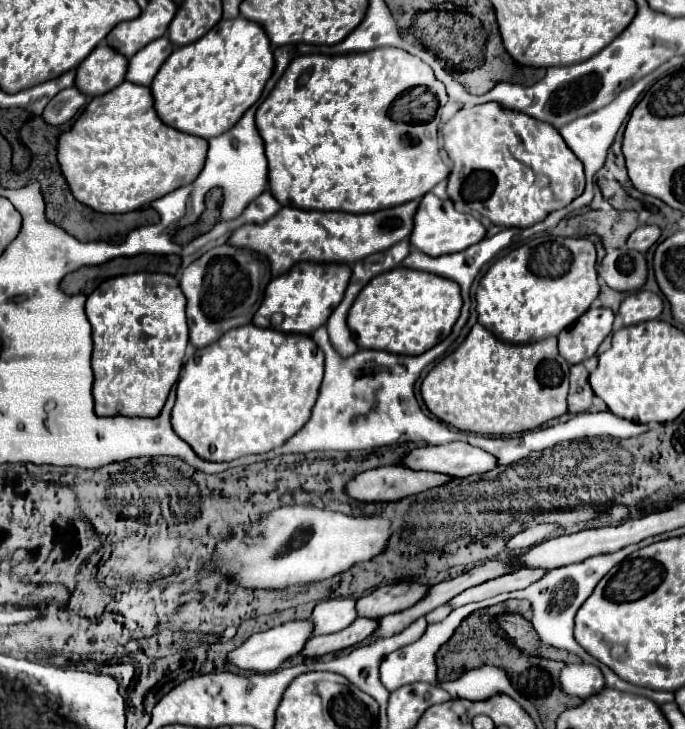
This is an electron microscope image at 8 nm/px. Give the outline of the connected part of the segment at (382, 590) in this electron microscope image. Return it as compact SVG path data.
M412 580L380 586L372 594L356 600L356 612L362 618L382 618L386 614L394 614L414 606L426 594L426 590L428 586Z

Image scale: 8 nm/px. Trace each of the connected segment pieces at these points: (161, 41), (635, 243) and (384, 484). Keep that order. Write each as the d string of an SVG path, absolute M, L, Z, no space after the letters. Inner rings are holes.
M162 36L156 42L150 42L150 46L144 46L138 54L134 54L134 58L130 58L126 80L134 82L134 84L150 86L154 76L158 74L160 66L172 54L172 50L174 50L174 46L168 40L168 36Z
M638 226L634 230L634 234L630 234L630 238L628 238L628 246L632 250L646 254L650 250L650 246L654 246L658 242L658 238L660 238L658 226Z
M404 464L374 468L358 474L346 484L352 498L360 502L390 502L426 492L430 488L452 482L452 476L424 470L410 470Z

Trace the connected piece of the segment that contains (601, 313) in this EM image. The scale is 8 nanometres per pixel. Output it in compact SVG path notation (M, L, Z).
M590 308L570 328L558 334L558 350L568 364L578 364L596 354L602 340L612 332L614 312L610 308Z

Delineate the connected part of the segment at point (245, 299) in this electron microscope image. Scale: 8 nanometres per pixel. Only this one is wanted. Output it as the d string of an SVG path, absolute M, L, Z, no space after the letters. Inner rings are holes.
M220 244L210 248L198 260L184 268L180 288L186 296L190 344L194 348L204 348L216 342L230 328L252 322L252 316L256 314L264 294L260 288L262 268L264 260L256 252L236 248L232 244Z

